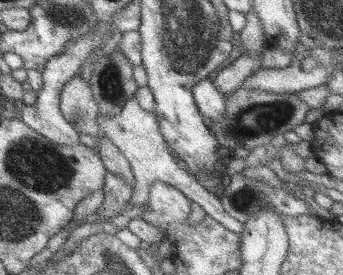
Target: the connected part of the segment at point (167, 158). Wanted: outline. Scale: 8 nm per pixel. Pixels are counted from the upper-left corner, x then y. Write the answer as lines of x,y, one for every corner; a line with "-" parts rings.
136,97
126,99
122,110
118,114
111,117
101,115
98,116
98,119
102,135
108,138
118,148
118,151
122,152
126,157
134,177
130,202
120,208
120,213
126,213
130,207
146,204
152,183
164,182
164,184
177,188
190,202
198,204
206,212
206,216
210,216
212,220
222,224
226,230
231,230
238,235
242,232
243,223
238,219
232,218
222,208
218,193
209,191
200,181
196,181
196,177
192,172
178,166
178,160
174,158
172,152
168,151
168,144
164,142
156,115
153,111
144,110
136,101

